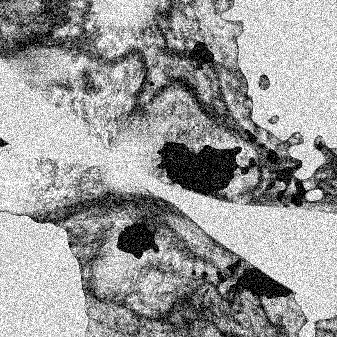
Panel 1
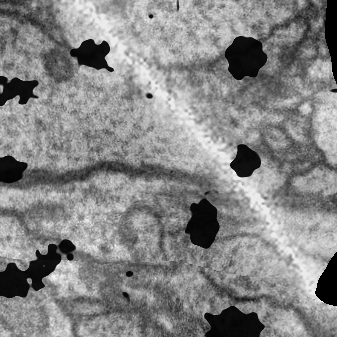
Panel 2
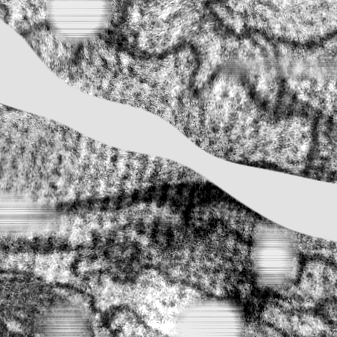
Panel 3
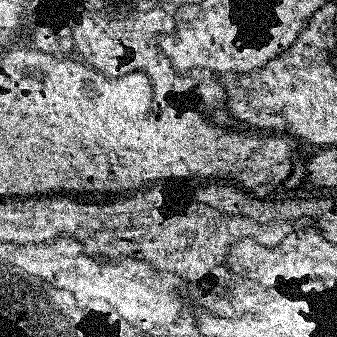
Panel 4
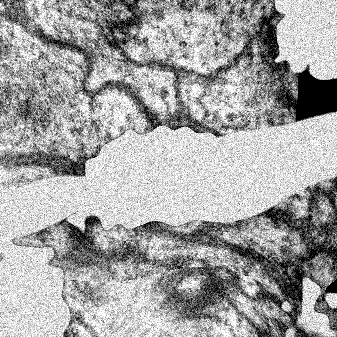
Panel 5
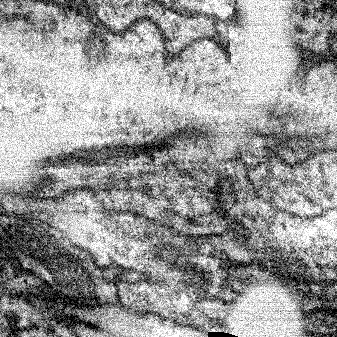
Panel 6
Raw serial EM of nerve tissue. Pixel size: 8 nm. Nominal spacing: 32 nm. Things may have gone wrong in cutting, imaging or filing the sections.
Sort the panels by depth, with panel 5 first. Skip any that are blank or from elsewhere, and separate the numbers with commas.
5, 3, 1, 4, 6, 2

